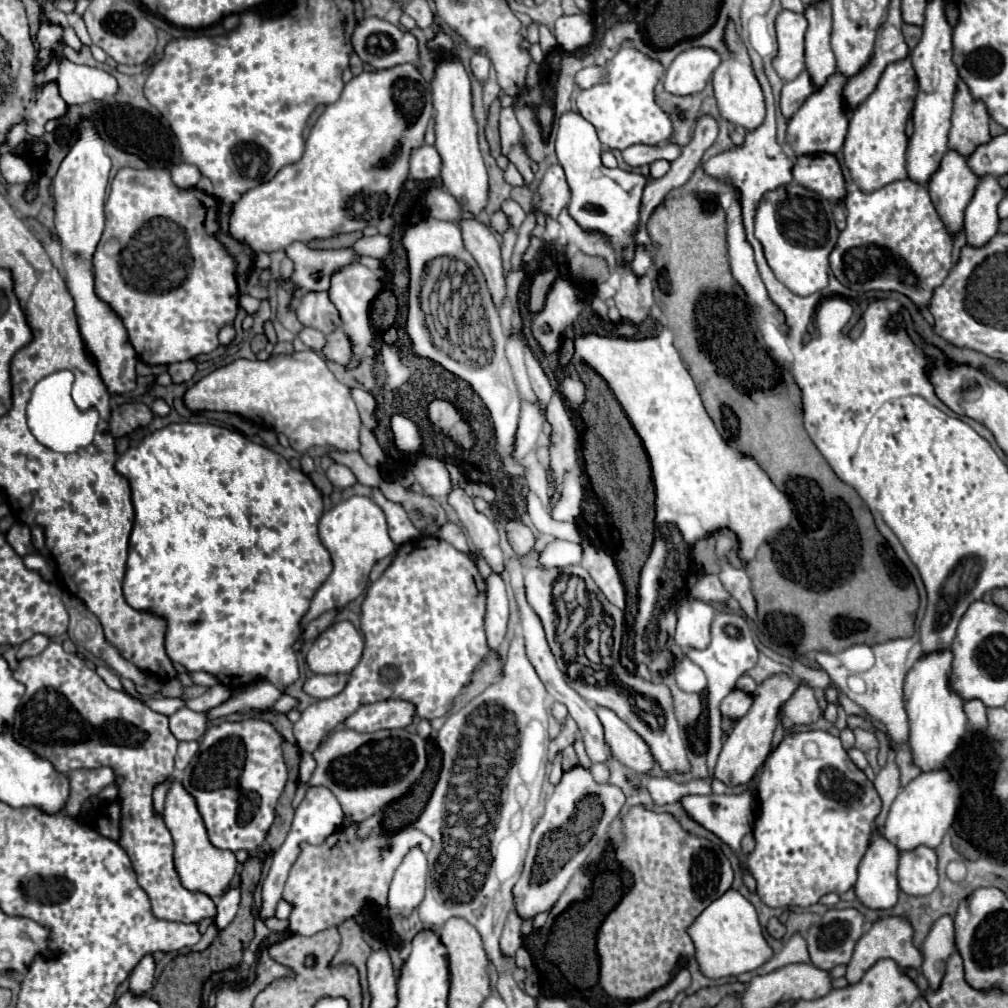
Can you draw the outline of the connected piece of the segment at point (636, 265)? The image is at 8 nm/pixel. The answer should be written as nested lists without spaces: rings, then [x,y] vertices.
[[[636,246],[636,258],[630,262],[630,268],[632,268],[636,274],[644,274],[650,266],[652,266],[652,252],[646,250],[646,248]]]

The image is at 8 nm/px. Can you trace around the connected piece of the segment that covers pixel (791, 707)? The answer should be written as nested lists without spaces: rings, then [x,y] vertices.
[[[802,682],[784,706],[784,728],[790,728],[794,724],[812,724],[820,716],[822,710],[818,706],[814,690],[806,682]]]

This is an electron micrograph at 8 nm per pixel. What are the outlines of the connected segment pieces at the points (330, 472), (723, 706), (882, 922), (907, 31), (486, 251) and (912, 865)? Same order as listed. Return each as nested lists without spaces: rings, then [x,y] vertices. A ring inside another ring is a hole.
[[[332,464],[328,470],[326,470],[326,476],[330,478],[330,482],[336,486],[336,488],[348,488],[356,482],[354,474],[350,468],[342,466],[342,464]]]
[[[732,690],[722,702],[720,702],[720,712],[726,720],[730,722],[738,722],[746,716],[746,710],[750,710],[750,694],[742,692],[742,690]]]
[[[886,916],[886,918],[876,920],[870,926],[870,930],[858,940],[858,944],[854,948],[854,956],[852,956],[852,960],[848,964],[848,972],[846,972],[848,982],[850,984],[858,982],[864,976],[864,972],[874,962],[878,962],[880,958],[892,958],[892,960],[898,962],[900,968],[920,968],[920,964],[922,964],[922,952],[914,946],[912,938],[914,938],[914,928],[912,928],[912,924],[910,924],[908,918],[904,918],[904,916]]]
[[[902,24],[902,34],[906,38],[906,44],[910,48],[914,48],[922,38],[922,28],[920,26],[912,26],[912,24]]]
[[[462,218],[458,226],[462,230],[464,246],[482,268],[492,300],[498,306],[506,296],[506,282],[502,276],[502,260],[500,260],[500,242],[494,230],[476,218]]]
[[[928,846],[900,852],[898,884],[900,890],[912,896],[930,894],[938,886],[938,856]]]

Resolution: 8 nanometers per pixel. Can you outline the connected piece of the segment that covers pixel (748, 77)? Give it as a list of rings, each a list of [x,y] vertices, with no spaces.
[[[728,20],[728,24],[726,24],[724,44],[728,46],[728,58],[720,62],[720,66],[714,70],[714,78],[712,78],[714,96],[718,102],[720,114],[722,114],[722,118],[732,122],[734,126],[754,130],[764,120],[764,94],[762,94],[762,88],[754,76],[748,50],[746,50],[746,46],[744,46],[744,42],[736,30],[734,20]]]

